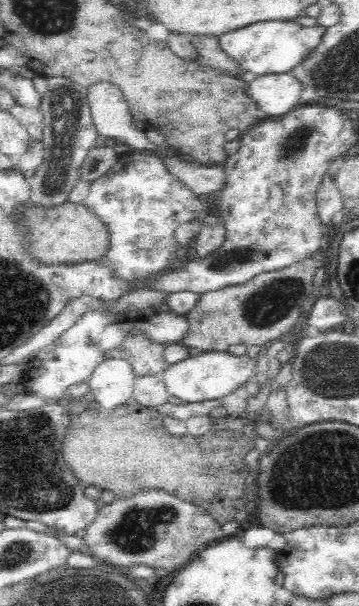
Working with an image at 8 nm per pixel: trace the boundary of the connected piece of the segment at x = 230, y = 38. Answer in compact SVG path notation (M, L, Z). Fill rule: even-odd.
M272 20L269 22L257 22L255 24L249 24L245 28L239 28L233 32L227 32L219 36L219 42L223 51L229 53L231 57L239 61L243 72L252 72L258 77L271 75L271 74L283 74L290 73L294 68L303 62L311 52L315 50L321 44L323 34L325 34L326 28L323 25L301 25L296 20Z

